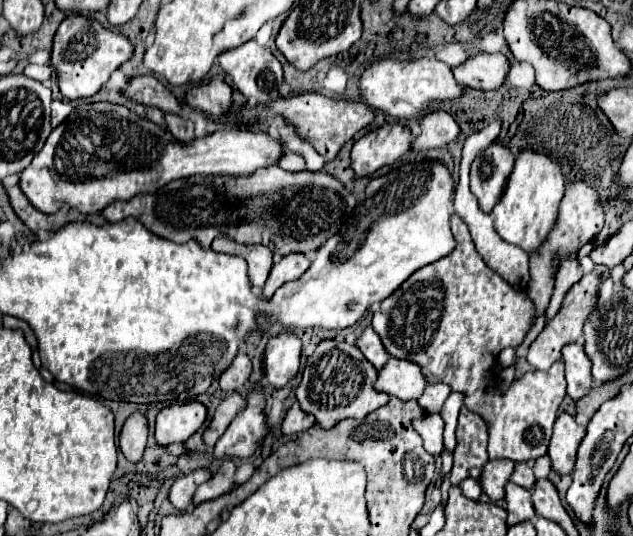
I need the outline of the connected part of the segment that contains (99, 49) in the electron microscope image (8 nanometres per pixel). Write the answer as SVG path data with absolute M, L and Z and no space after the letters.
M67 16L55 34L51 52L51 64L57 72L57 86L63 98L79 100L97 94L99 88L109 80L111 72L117 70L123 62L127 62L131 54L133 46L127 36L105 30L95 18Z

